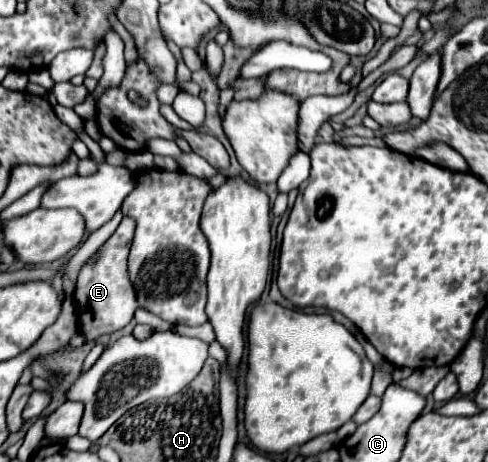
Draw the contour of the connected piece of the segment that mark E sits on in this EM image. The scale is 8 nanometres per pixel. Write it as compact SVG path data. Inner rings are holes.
M123 217L117 231L99 249L97 261L91 263L89 259L77 277L75 301L79 303L79 325L85 331L87 339L97 339L105 333L123 329L133 319L133 313L137 309L137 293L127 273L127 259L129 259L129 245L133 241L133 229L135 229L135 221L131 217Z

